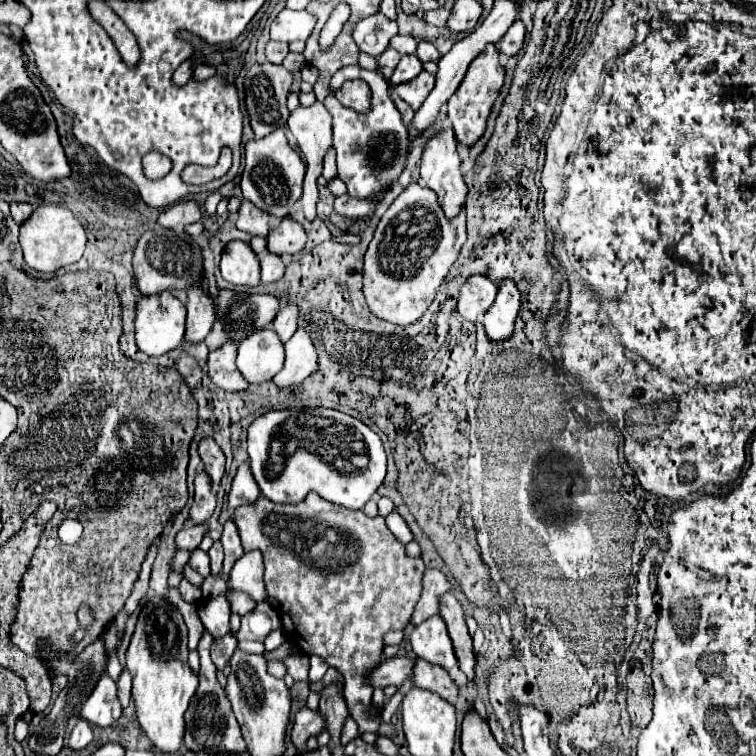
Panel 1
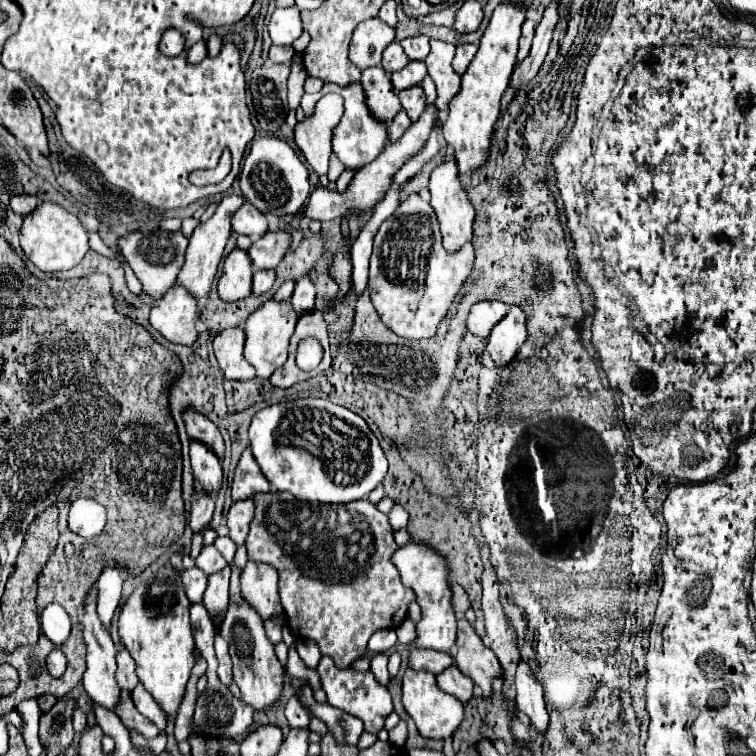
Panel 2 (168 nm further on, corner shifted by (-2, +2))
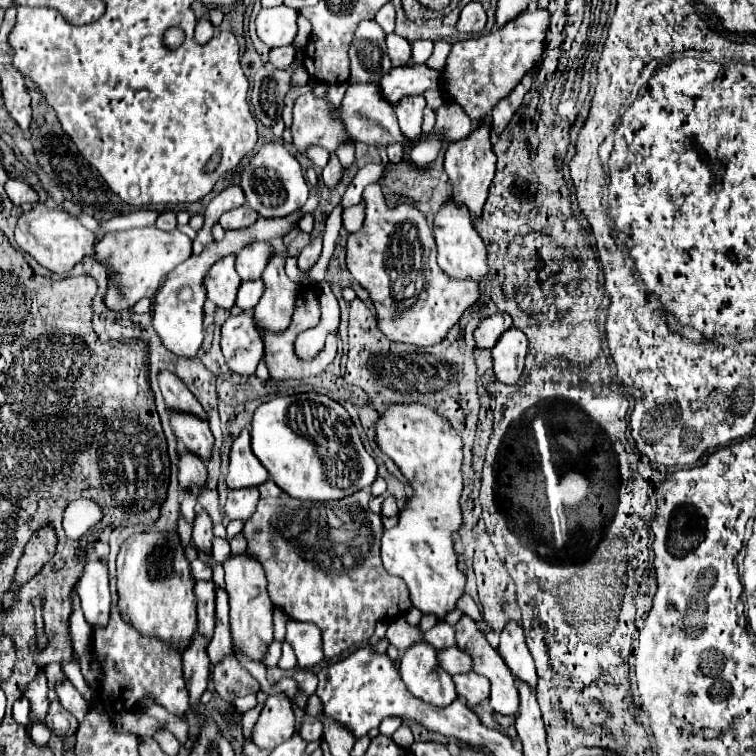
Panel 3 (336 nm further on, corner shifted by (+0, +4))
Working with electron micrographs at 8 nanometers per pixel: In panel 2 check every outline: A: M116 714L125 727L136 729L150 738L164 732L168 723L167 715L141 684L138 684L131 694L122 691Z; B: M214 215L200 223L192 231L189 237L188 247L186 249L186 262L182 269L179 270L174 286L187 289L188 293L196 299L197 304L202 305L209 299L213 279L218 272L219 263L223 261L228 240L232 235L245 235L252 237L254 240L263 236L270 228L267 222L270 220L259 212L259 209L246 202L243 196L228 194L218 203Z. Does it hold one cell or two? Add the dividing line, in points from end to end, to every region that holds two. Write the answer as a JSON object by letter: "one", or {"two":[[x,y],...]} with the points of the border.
{"A":{"two":[[131,694],[134,706],[160,731]]},"B":{"two":[[244,200],[232,215],[230,221],[233,234]]}}

